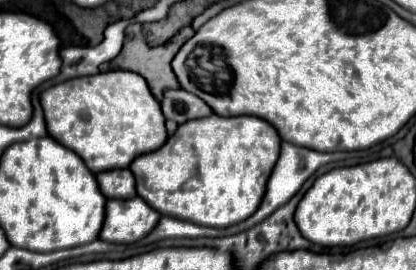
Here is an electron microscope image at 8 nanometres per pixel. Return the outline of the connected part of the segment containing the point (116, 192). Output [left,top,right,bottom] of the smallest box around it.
[96,169,136,199]

